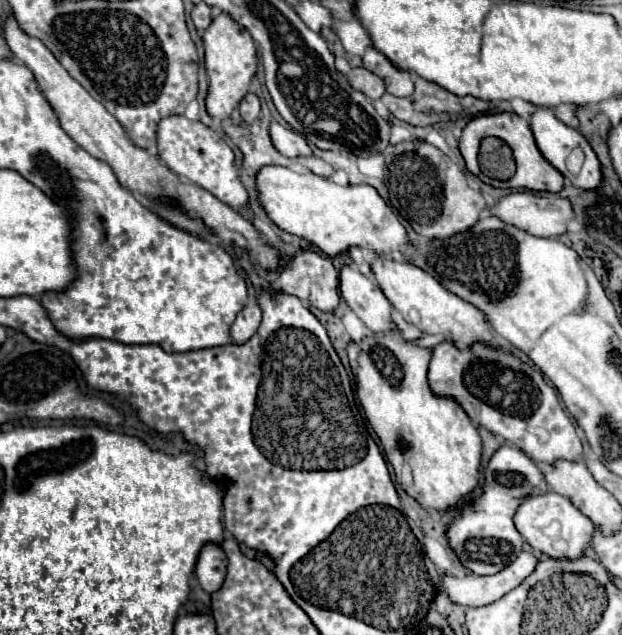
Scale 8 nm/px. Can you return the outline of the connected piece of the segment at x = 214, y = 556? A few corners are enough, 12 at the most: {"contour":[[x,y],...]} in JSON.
{"contour":[[204,543],[194,573],[204,591],[226,577],[226,555]]}

